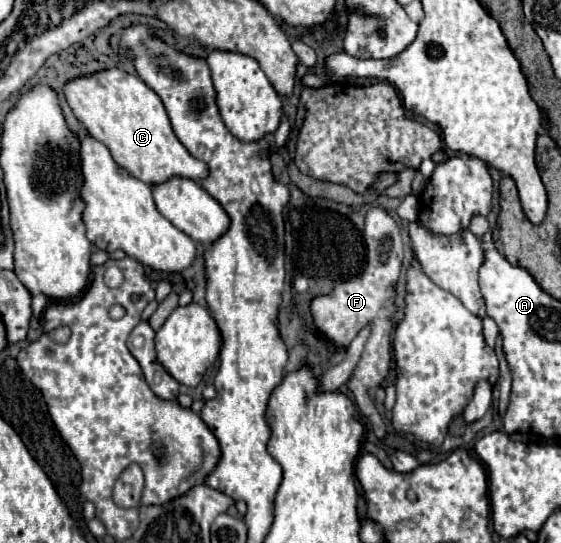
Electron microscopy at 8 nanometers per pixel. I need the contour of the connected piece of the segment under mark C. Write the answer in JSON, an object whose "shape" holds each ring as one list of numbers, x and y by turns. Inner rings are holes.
{"shape":[[117,67,75,77,63,85,65,99,83,127,105,143,123,169,145,183,161,183,173,175,193,181,207,175,207,165,189,155,171,129,167,111,159,95,139,77,127,75]]}

